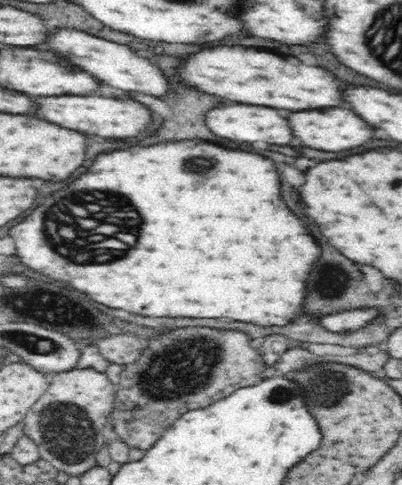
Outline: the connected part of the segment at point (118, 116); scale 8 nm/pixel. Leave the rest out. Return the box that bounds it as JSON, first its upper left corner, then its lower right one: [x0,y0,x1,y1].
[33,96,149,138]

